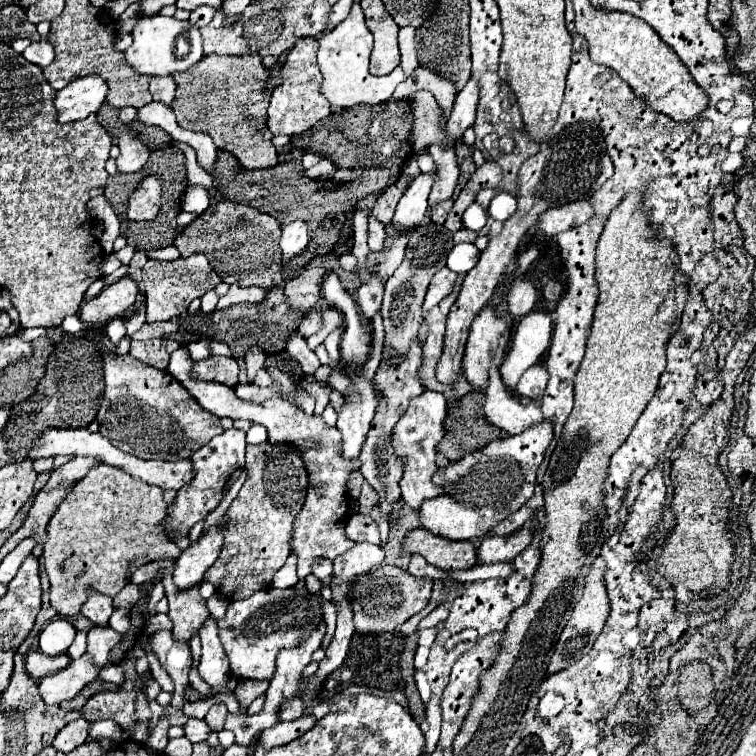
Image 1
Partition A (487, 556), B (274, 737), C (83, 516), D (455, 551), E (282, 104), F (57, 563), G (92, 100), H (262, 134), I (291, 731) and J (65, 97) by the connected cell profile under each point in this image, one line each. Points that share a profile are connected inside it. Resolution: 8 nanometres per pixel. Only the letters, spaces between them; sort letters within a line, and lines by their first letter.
A
B I
C F
D
E
G J
H

